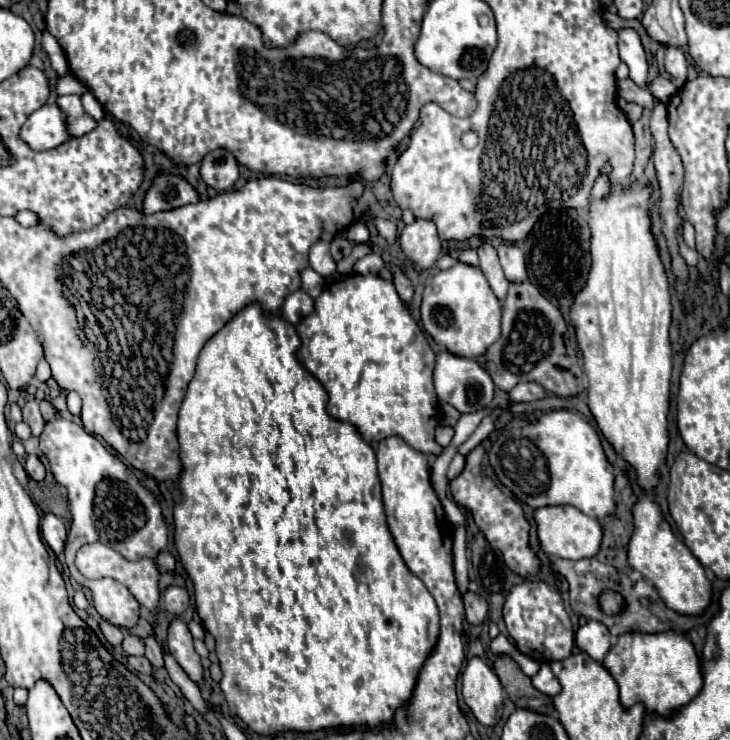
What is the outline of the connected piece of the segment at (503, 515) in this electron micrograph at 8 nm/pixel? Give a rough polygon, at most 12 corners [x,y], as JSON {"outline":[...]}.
{"outline":[[484,446],[466,456],[450,482],[452,500],[470,510],[506,566],[530,578],[530,550],[522,504],[482,476]]}

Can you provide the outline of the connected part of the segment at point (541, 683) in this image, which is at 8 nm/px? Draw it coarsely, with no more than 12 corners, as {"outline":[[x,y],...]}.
{"outline":[[548,664],[532,678],[534,688],[556,696],[562,688]]}

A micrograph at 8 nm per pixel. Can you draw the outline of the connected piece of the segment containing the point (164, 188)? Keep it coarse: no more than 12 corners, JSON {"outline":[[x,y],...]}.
{"outline":[[156,176],[144,198],[144,214],[198,202],[178,176]]}

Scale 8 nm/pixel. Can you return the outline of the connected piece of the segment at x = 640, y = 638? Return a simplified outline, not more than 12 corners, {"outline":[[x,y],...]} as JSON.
{"outline":[[676,632],[626,634],[602,666],[620,702],[672,716],[702,688]]}

